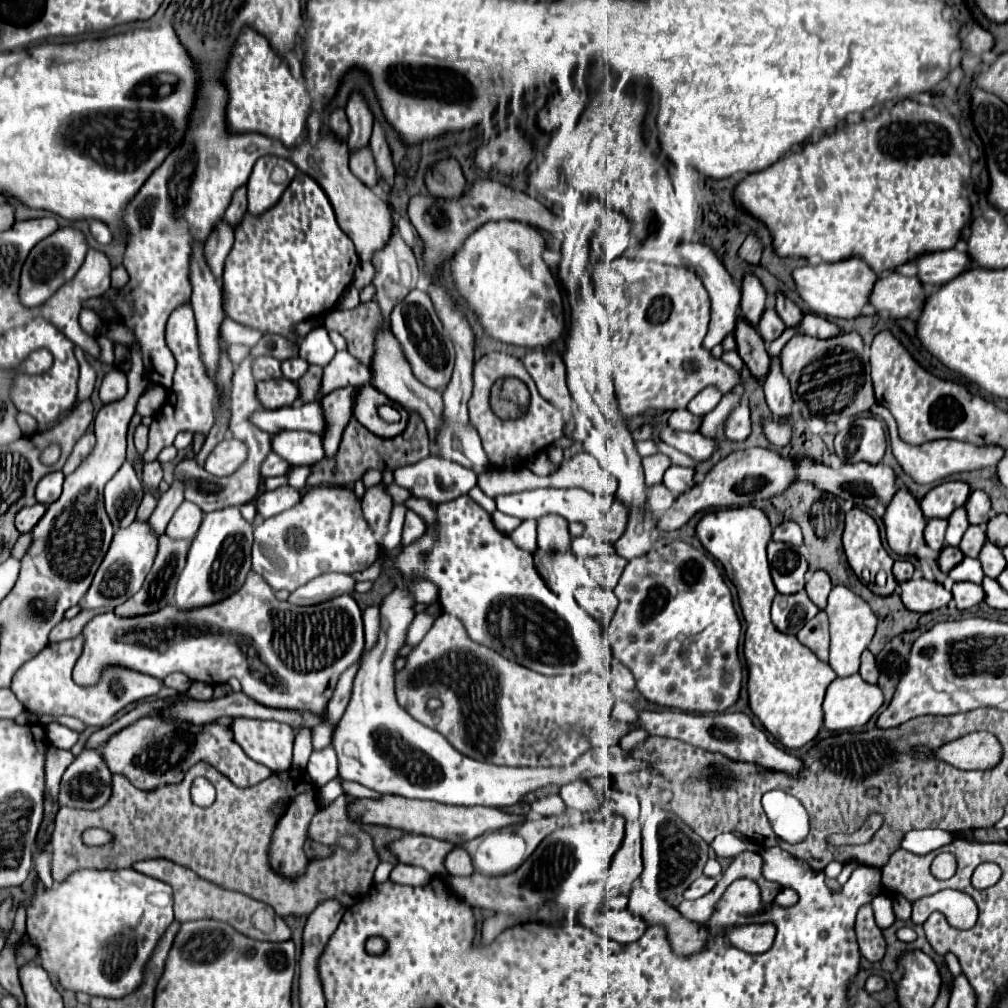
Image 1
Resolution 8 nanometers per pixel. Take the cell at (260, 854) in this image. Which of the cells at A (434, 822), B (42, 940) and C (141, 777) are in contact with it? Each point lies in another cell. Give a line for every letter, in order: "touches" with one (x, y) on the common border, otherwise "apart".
A: touches (347, 809)
B: touches (93, 868)
C: touches (186, 772)

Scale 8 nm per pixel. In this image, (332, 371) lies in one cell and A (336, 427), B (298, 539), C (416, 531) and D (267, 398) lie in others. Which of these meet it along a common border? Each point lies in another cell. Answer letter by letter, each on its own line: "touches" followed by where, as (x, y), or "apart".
A: touches (334, 390)
B: apart
C: apart
D: apart

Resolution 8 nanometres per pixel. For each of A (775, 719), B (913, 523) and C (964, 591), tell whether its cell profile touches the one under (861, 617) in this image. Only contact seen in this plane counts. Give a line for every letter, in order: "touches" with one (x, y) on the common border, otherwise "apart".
A: touches (832, 668)
B: apart
C: apart

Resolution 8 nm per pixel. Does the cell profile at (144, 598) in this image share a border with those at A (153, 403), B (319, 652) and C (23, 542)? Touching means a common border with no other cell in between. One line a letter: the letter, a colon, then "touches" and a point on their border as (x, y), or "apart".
A: apart
B: touches (141, 614)
C: apart

